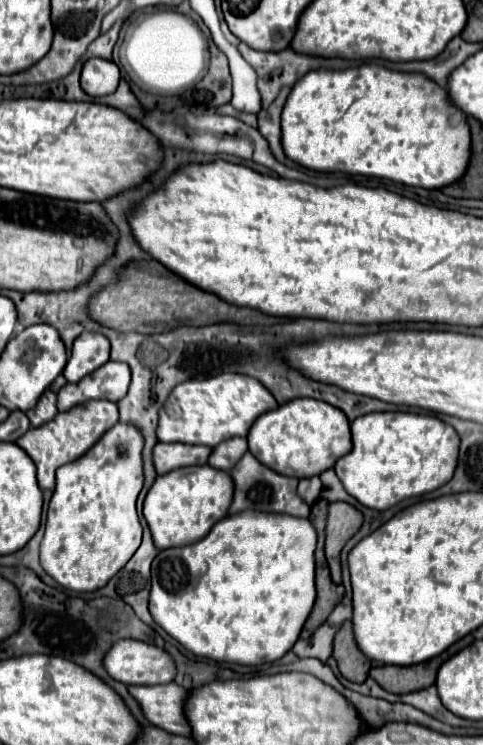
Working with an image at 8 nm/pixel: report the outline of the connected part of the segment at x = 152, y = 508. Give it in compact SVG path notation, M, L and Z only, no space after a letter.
M189 466L177 468L165 476L157 476L155 484L151 486L143 514L149 524L153 542L159 550L187 546L211 530L215 522L227 516L227 510L233 500L233 480L227 472L211 468L211 466Z

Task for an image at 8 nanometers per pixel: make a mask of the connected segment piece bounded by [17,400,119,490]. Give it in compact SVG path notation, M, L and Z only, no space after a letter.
M89 400L85 404L79 404L67 412L59 412L55 416L55 420L39 426L39 428L31 428L27 430L19 440L17 446L21 446L29 458L35 462L37 466L37 478L39 478L39 486L43 490L53 490L55 488L55 473L59 466L77 460L79 456L83 456L83 452L87 452L111 426L115 426L115 422L119 420L119 410L115 402L109 400Z

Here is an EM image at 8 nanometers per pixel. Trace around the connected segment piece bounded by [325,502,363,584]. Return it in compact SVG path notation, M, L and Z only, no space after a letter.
M331 502L327 516L327 542L325 556L329 562L331 578L335 584L341 584L341 550L347 540L357 534L363 524L363 514L347 502Z

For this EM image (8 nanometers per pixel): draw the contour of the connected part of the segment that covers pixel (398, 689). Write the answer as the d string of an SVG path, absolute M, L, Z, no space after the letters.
M441 654L433 660L427 660L415 666L377 666L377 668L371 668L369 676L387 692L409 694L409 692L417 692L433 686L437 678L437 670L445 662L445 658L447 656Z

